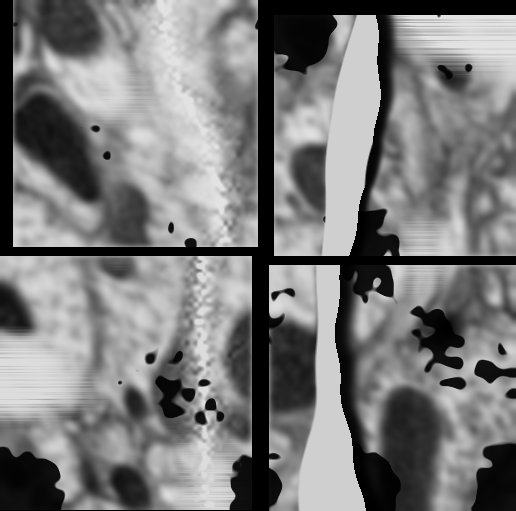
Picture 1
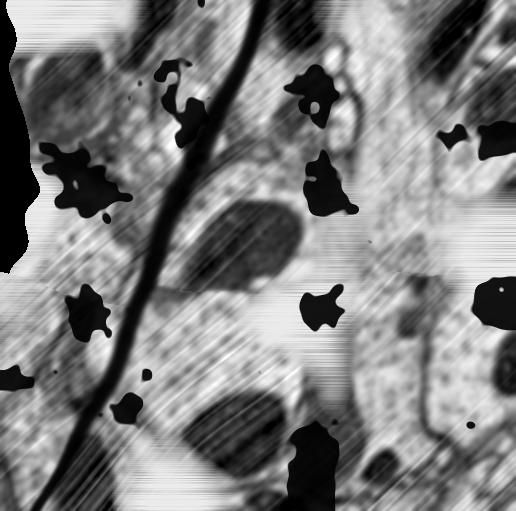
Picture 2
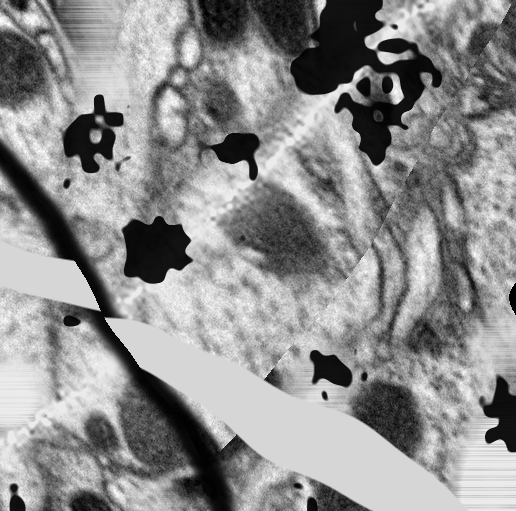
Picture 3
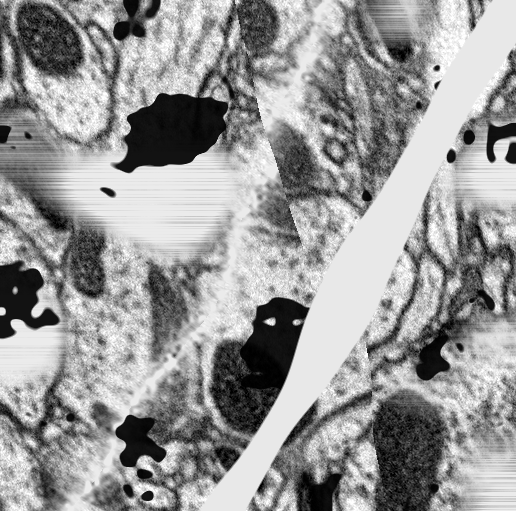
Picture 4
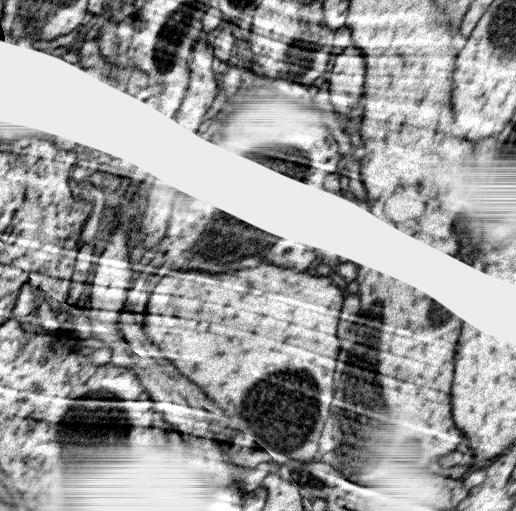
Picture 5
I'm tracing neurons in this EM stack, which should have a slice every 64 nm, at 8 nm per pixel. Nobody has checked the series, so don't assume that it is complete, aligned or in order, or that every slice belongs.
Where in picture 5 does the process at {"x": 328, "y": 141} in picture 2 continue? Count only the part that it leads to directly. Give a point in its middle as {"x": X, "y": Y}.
{"x": 345, "y": 76}

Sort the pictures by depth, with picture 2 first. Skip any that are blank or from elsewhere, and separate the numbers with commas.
2, 3, 5, 1, 4

